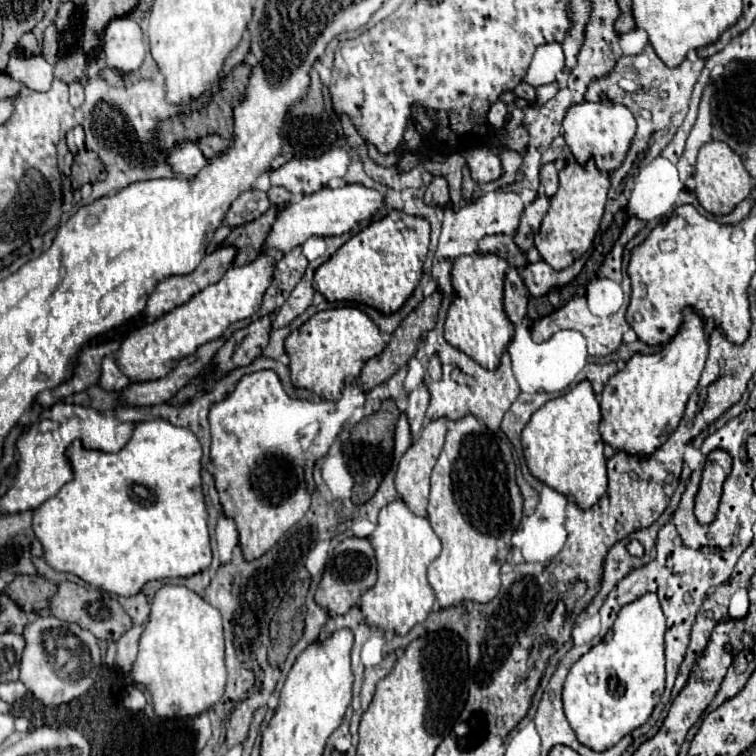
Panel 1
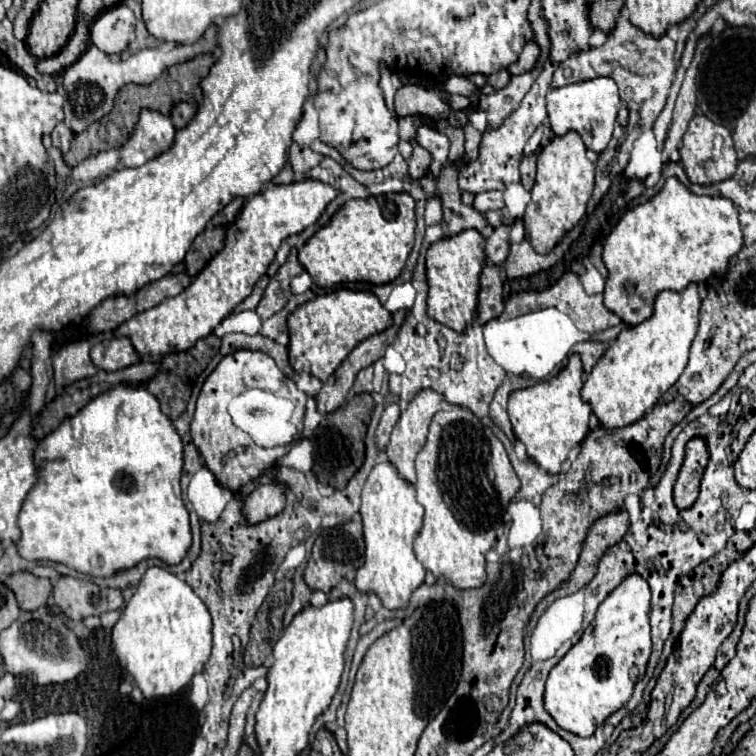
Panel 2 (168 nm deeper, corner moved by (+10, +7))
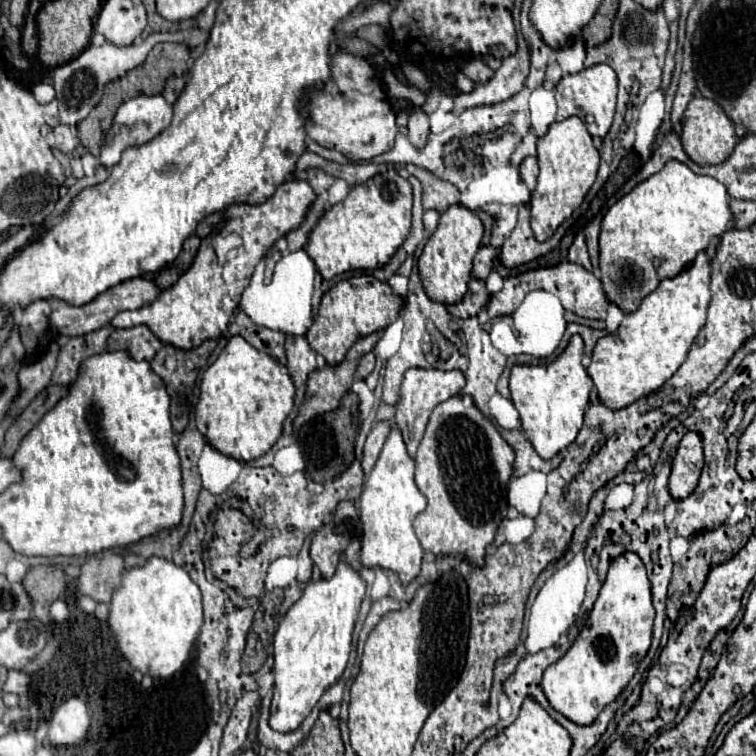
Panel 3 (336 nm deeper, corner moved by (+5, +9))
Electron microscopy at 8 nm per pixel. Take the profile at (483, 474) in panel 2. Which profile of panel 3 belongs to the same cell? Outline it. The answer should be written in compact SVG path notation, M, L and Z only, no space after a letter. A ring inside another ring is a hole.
M452 396L448 398L446 402L438 404L430 416L430 422L428 422L428 428L426 428L426 434L418 446L418 454L416 454L416 484L420 488L420 492L426 496L428 500L428 506L424 512L420 512L414 520L414 530L418 532L418 540L424 548L424 552L432 552L434 556L462 556L464 560L468 560L470 564L474 564L476 568L482 568L484 566L484 554L486 554L486 546L490 546L494 542L494 536L496 536L496 530L500 526L500 522L506 518L508 514L508 482L512 478L512 472L514 472L514 450L502 440L502 436L498 434L496 426L470 402L466 402L464 396Z

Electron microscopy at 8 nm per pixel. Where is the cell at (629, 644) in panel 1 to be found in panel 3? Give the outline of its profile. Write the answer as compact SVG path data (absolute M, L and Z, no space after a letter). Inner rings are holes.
M620 554L608 570L608 578L580 636L542 678L542 690L550 706L576 724L592 724L604 706L614 702L636 674L638 662L646 656L652 642L652 624L654 606L646 568L638 554Z

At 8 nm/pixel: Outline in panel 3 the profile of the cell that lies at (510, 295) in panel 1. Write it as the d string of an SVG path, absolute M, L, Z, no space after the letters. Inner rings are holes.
M472 278L466 296L458 304L447 306L447 310L457 318L466 319L470 316L478 316L478 312L488 306L488 300L490 300L490 292L486 290L486 282Z

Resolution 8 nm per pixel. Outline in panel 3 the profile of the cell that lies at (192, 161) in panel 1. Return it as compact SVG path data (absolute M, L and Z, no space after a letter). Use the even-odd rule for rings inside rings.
M138 96L130 102L124 102L114 118L114 126L110 128L110 134L106 136L102 148L100 148L100 160L106 166L114 166L120 162L120 156L130 146L142 146L148 144L152 138L156 138L162 130L166 130L172 122L172 108L166 104L164 96Z

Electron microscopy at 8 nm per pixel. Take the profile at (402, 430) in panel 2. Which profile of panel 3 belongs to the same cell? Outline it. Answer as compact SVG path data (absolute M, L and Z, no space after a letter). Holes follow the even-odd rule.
M410 368L404 374L404 382L402 382L402 396L400 402L396 404L396 418L394 418L394 426L400 430L404 444L408 448L410 458L416 458L416 448L424 436L428 418L432 414L432 410L442 404L444 400L456 396L464 386L464 376L458 370L452 372L442 372L442 370L422 370L422 368Z

